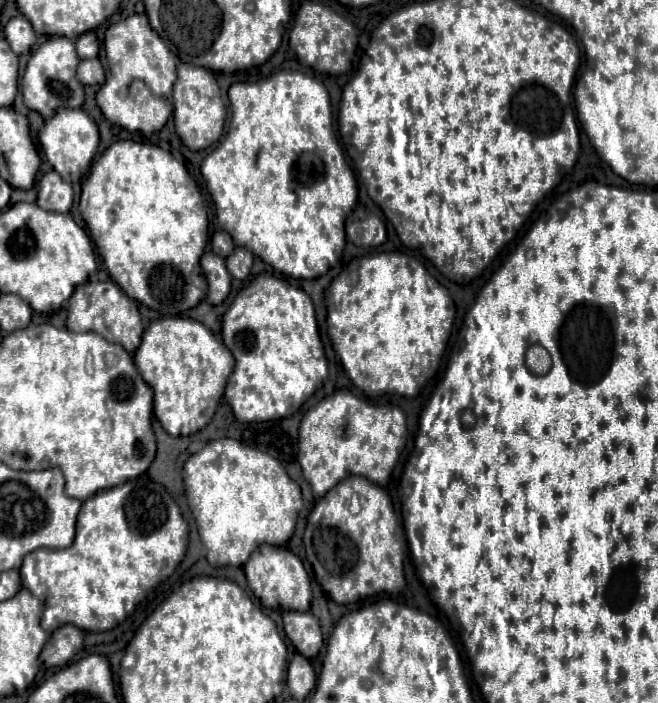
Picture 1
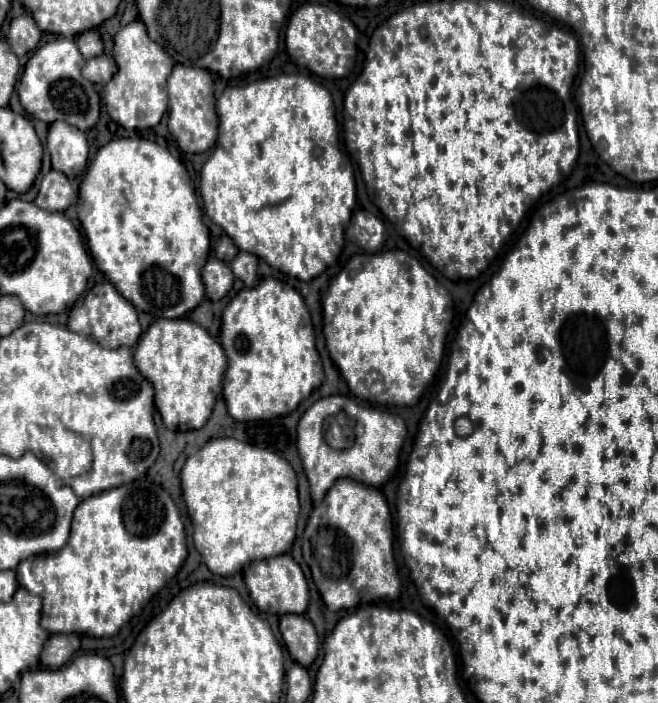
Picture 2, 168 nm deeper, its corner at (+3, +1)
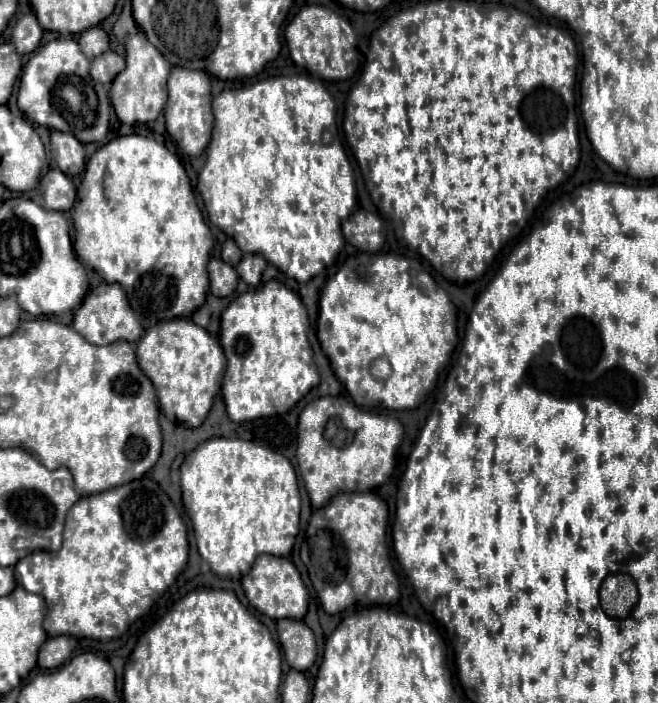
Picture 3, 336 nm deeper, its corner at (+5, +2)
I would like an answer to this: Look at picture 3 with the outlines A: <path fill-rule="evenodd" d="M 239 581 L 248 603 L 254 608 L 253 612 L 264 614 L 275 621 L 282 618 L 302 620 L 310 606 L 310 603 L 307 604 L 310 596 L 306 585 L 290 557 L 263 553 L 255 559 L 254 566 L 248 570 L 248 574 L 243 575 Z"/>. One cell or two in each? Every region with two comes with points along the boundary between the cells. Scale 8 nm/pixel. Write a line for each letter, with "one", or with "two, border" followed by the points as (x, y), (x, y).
A: one

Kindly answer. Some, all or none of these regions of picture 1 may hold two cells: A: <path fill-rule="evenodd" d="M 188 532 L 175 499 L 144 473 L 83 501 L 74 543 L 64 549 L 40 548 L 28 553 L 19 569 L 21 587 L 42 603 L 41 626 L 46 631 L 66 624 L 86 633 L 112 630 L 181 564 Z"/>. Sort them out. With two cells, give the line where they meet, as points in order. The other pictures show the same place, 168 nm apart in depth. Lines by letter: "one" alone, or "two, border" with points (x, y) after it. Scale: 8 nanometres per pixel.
A: one

